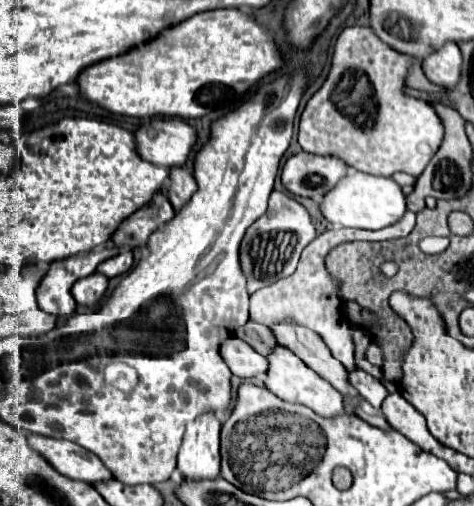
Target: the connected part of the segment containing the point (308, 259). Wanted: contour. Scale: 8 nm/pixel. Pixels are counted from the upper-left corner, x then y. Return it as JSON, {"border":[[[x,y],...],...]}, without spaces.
{"border":[[[406,212],[402,220],[398,220],[398,224],[386,226],[382,230],[354,230],[354,228],[338,228],[338,230],[328,230],[320,236],[316,236],[302,252],[298,268],[292,276],[282,278],[258,292],[254,292],[250,296],[250,320],[264,324],[264,326],[274,326],[280,322],[296,322],[302,324],[310,330],[314,330],[330,348],[330,352],[334,354],[334,358],[338,358],[350,372],[356,370],[356,360],[354,360],[354,340],[352,340],[352,328],[350,322],[344,316],[344,302],[340,298],[340,288],[338,288],[338,280],[334,280],[332,274],[328,274],[326,270],[326,256],[330,254],[330,250],[338,244],[344,242],[354,242],[354,240],[394,240],[394,238],[402,238],[408,236],[412,232],[416,224],[416,214],[414,212]]]}

